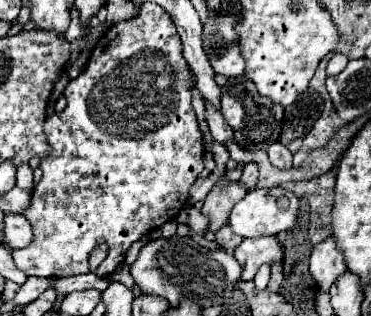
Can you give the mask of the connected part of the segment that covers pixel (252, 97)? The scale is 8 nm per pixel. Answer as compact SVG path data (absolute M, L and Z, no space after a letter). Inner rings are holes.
M229 78L221 88L221 112L227 124L233 128L237 144L243 150L267 150L273 142L279 140L281 122L283 122L283 106L273 104L269 98L261 96L249 78Z

